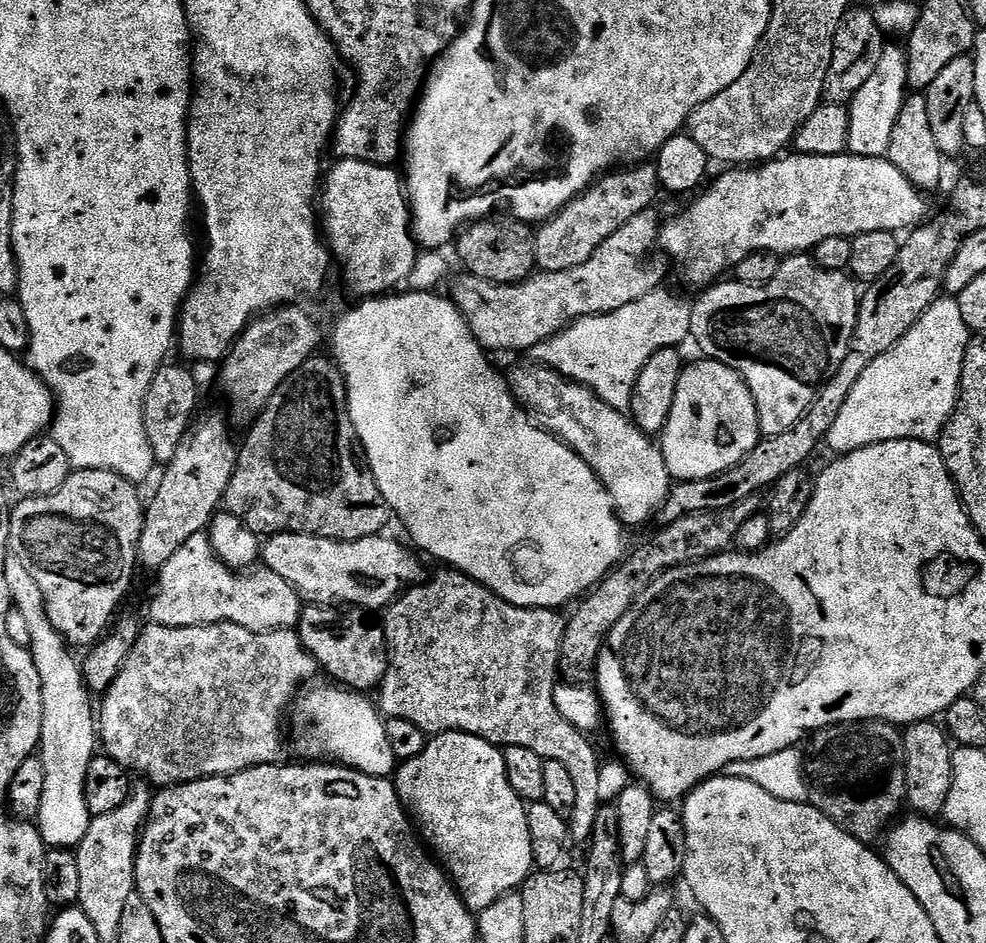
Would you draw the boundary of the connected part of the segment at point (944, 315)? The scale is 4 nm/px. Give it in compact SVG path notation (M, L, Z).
M959 299L935 300L906 338L862 370L862 378L850 390L846 406L842 406L834 426L830 426L827 447L843 454L891 440L935 441L956 409L969 343L970 333Z

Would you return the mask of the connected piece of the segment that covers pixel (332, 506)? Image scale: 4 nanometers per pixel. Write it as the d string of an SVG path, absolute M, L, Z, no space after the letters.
M317 354L311 360L299 368L270 398L270 402L251 421L252 429L248 432L244 444L239 445L236 458L236 469L230 478L230 486L226 486L226 494L222 505L223 511L230 513L234 518L238 518L249 528L250 531L267 538L275 536L278 532L297 532L298 534L310 534L311 536L321 536L331 540L357 540L358 538L370 538L379 536L385 531L390 520L390 509L388 503L382 498L382 490L378 490L378 482L374 482L374 474L368 469L367 459L360 447L360 439L356 436L354 422L348 413L348 383L340 372L340 368L331 359Z

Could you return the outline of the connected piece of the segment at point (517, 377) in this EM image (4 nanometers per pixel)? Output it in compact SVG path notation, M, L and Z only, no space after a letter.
M527 362L507 377L517 404L535 423L558 437L594 470L610 494L621 524L644 524L666 502L674 483L664 461L661 445L632 423L625 413L612 408L586 386L574 383L543 364Z

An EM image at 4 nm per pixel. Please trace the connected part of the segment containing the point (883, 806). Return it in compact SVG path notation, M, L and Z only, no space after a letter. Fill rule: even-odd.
M883 720L832 724L821 728L807 744L804 776L808 779L811 804L863 844L871 845L880 835L881 839L905 811L908 798L901 729Z

